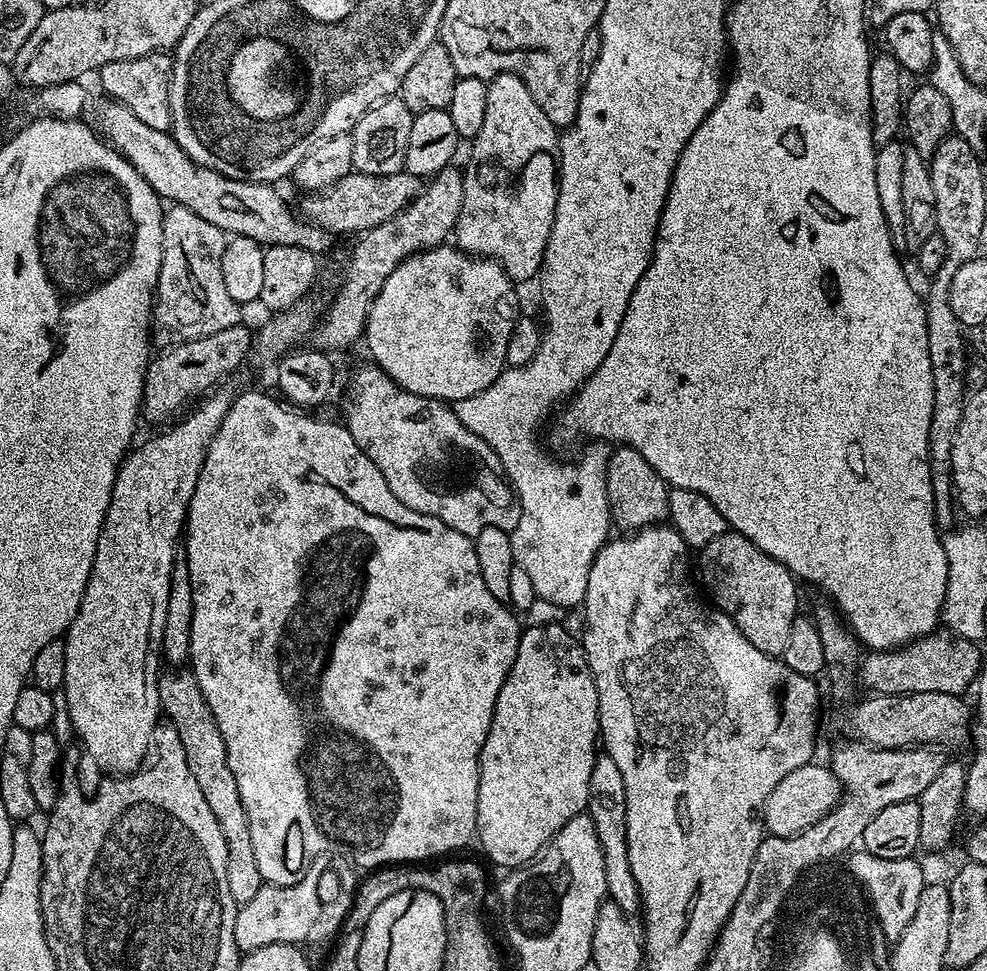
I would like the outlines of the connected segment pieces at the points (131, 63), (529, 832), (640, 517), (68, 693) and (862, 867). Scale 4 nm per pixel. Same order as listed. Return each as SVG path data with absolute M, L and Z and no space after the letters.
M167 51L151 52L142 58L106 62L98 70L100 84L105 97L126 105L146 126L168 132L172 126L170 114L170 78L172 77L172 56Z
M536 624L533 628L525 627L520 633L518 654L514 658L514 666L510 666L510 674L506 674L506 682L502 682L502 690L498 690L498 702L494 706L494 714L490 722L490 730L486 734L486 742L480 751L480 773L478 774L478 806L476 807L476 836L484 847L484 852L504 870L529 864L541 850L549 844L570 822L570 818L581 815L588 807L588 791L590 790L590 774L594 770L594 762L598 755L598 737L600 719L598 718L598 690L594 686L592 671L584 653L584 645L576 640L560 624Z
M616 446L608 453L606 466L606 494L608 495L608 515L611 523L620 530L647 528L653 524L664 524L668 520L669 485L638 454L638 450Z
M217 387L197 412L189 411L185 420L177 419L169 432L160 432L145 444L137 443L125 455L123 464L116 469L110 506L102 522L94 566L86 582L80 609L62 637L66 650L62 697L68 707L68 720L81 746L88 751L89 758L98 767L109 768L112 774L137 771L145 763L144 755L150 752L154 740L158 717L162 712L158 673L162 668L160 643L162 626L166 626L166 602L170 598L170 570L182 540L190 498L194 498L206 450L222 426L222 418L226 418L234 399L234 392L224 387Z
M863 850L851 853L852 861L848 868L851 879L858 883L866 893L867 903L874 913L875 923L883 933L886 941L894 942L902 938L906 926L910 926L910 918L914 918L914 910L918 910L918 897L926 883L924 872L916 858L874 858L874 854Z

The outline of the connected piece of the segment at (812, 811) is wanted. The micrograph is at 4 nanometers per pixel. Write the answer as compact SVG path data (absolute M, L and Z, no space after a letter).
M809 762L798 770L786 774L764 804L762 819L765 829L773 836L796 836L802 830L814 826L840 803L842 789L840 780L832 773L831 767L824 768L817 762Z

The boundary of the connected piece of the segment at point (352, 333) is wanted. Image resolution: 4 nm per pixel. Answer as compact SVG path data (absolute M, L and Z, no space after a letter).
M449 166L443 168L436 176L431 177L423 185L422 191L413 198L406 207L394 218L386 218L382 226L374 226L370 230L359 233L355 237L356 245L352 248L352 253L348 256L348 265L344 268L344 277L340 280L340 285L336 288L336 293L332 296L332 301L328 304L328 309L322 312L318 323L310 333L310 340L313 340L315 347L319 351L329 354L336 354L339 348L348 348L355 340L359 341L364 334L364 327L370 314L370 306L374 298L378 296L378 290L382 288L382 282L390 278L390 274L399 266L403 260L410 258L416 252L423 252L425 248L436 248L445 243L444 240L453 235L456 231L458 214L462 210L462 186L464 185L464 173L459 167Z

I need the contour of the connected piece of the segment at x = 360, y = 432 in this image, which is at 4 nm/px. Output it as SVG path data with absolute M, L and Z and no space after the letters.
M371 362L365 364L365 368L360 368L353 374L352 381L348 384L348 396L352 399L352 413L349 414L348 420L346 419L346 427L350 430L354 442L358 442L361 450L368 455L370 462L374 462L374 466L378 466L378 470L382 470L382 478L386 478L386 486L390 486L390 490L394 490L394 498L398 498L398 502L402 502L410 510L418 510L422 514L430 514L434 518L438 518L446 526L458 530L458 534L463 536L474 538L482 530L486 530L486 526L498 526L498 530L506 530L511 534L518 526L520 502L516 498L512 485L508 483L500 467L500 459L496 457L494 450L490 450L487 442L478 438L478 434L474 434L474 430L466 430L466 426L462 426L462 422L458 422L458 416L454 414L451 403L434 400L430 396L414 394L395 384L376 364Z

